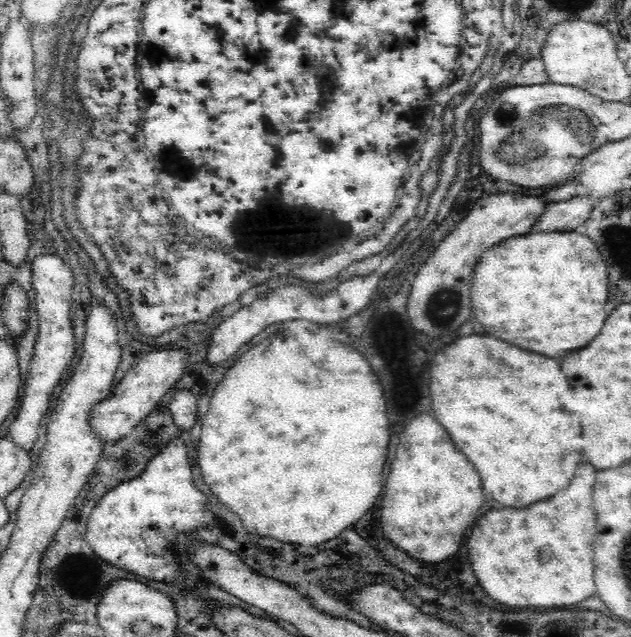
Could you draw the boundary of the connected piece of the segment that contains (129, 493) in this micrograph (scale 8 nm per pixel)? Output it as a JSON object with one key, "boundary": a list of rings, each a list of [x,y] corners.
{"boundary":[[[174,436],[140,476],[118,484],[98,501],[87,518],[84,540],[102,560],[158,582],[176,580],[180,567],[174,556],[174,540],[213,521],[205,508],[204,494],[196,488],[187,452],[184,440]]]}

